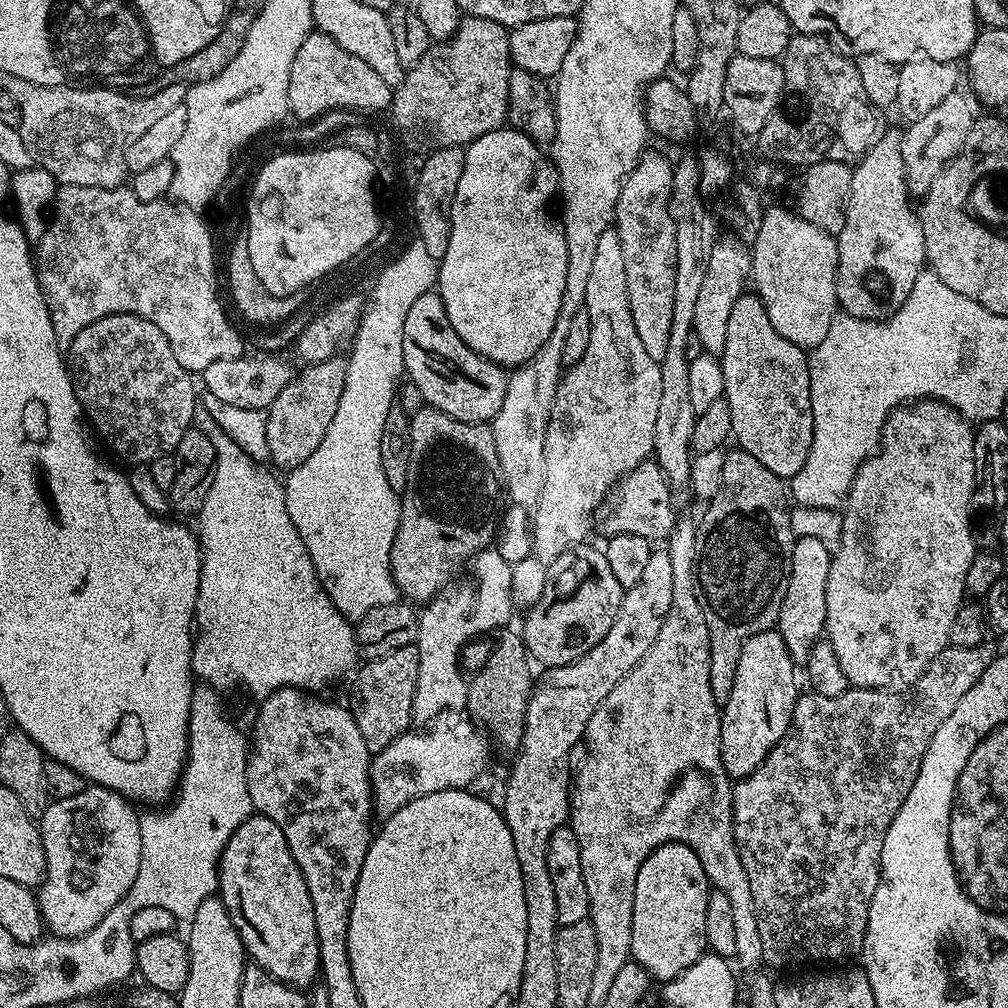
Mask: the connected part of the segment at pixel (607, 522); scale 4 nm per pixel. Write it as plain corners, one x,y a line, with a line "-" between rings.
649,458
633,472
627,472
601,502
594,513
595,531
600,531
604,538
618,534
638,534
649,542
667,541
678,519
676,508
672,505
672,495
673,489
656,465
655,459

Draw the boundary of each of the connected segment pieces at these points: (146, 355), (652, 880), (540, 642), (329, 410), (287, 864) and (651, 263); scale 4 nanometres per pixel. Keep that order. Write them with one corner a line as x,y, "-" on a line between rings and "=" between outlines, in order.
110,315
91,323
66,349
66,362
83,415
90,418
111,450
130,464
146,464
154,457
173,453
182,435
195,421
198,407
195,379
175,357
166,334
149,319
=
663,844
654,850
642,862
636,872
634,882
634,922
630,930
631,959
647,970
653,981
667,982
682,970
694,966
700,956
705,955
706,942
706,898
710,885
706,878
706,870
702,870
702,862
698,862
698,854
685,844
=
591,543
576,544
567,548
550,566
546,574
546,586
531,608
523,613
522,635
529,657
545,669
566,666
582,658
614,626
614,618
626,591
610,571
599,547
591,548
=
340,354
317,364
309,364
304,370
293,375
282,394
278,394
278,398
274,398
266,410
267,459
273,460
283,470
302,466
302,462
306,462
306,458
318,450
322,438
326,438
326,430
330,430
330,422
338,410
342,386
346,382
346,360
=
253,814
230,834
220,854
218,865
218,899
224,903
240,940
244,944
247,959
253,965
266,970
274,978
292,988
308,990
317,983
320,975
318,934
314,926
314,906
310,902
310,890
306,890
306,878
298,870
298,862
290,854
286,834
278,830
270,818
=
651,150
641,155
632,173
618,194
614,227
622,238
622,258
626,262
626,290
630,298
630,314
634,318
634,330
646,346
646,354
660,361
666,358
666,345
670,343
670,314
674,310
674,278
676,277
675,224
670,216
670,196
673,165
664,156

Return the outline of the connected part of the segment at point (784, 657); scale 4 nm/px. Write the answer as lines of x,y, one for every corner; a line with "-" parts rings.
773,630
746,638
746,646
742,646
742,654
738,658
738,674
734,674
734,690
730,690
730,698
722,705
720,713
720,753
728,777
749,776
786,734
798,695
796,668
798,672
797,661
792,659
786,642
782,642
780,632

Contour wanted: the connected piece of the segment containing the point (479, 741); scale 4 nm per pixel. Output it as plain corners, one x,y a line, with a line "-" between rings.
449,710
437,716
431,721
427,730
409,730
402,733
386,750
375,753
371,757
372,770
372,810
381,821
386,821
402,806
406,806
414,798
422,798
426,794
434,794
438,790
450,790
451,788
467,789
484,772
488,764
489,741
485,733
471,719
465,718
456,710

